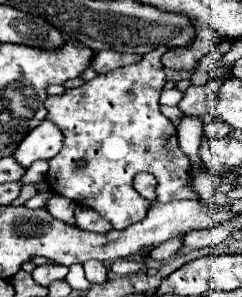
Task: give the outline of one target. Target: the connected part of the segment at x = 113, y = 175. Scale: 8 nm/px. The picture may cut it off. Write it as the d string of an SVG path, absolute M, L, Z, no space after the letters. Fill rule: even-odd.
M155 48L149 54L145 54L143 60L137 64L123 66L107 74L99 74L97 78L85 82L83 86L67 90L63 96L49 96L45 102L49 110L47 120L53 120L53 124L57 124L65 134L65 148L61 148L61 152L49 160L47 172L49 188L55 194L91 206L105 220L109 220L115 230L125 230L127 226L141 222L153 204L151 200L145 200L133 190L133 176L137 172L151 172L157 178L157 202L199 200L199 194L193 192L191 188L189 176L191 162L179 148L177 128L159 112L159 96L167 82L161 64L161 56L165 52L167 48ZM81 158L87 162L87 166L75 170L75 162Z

